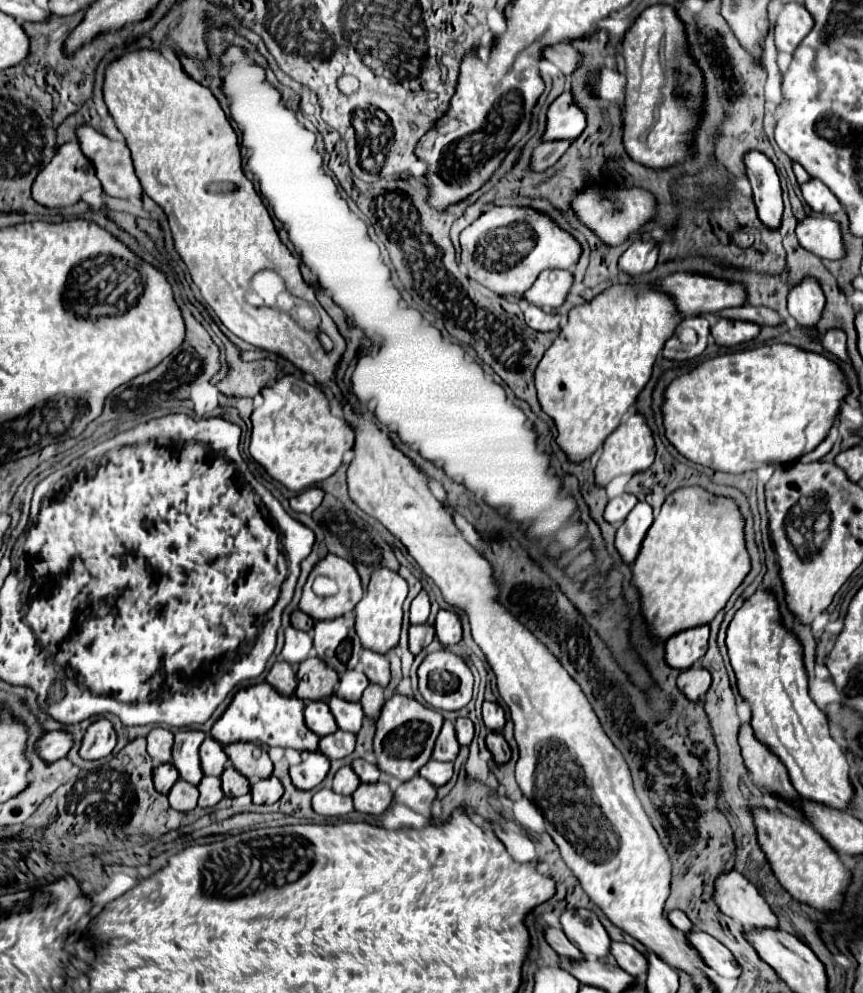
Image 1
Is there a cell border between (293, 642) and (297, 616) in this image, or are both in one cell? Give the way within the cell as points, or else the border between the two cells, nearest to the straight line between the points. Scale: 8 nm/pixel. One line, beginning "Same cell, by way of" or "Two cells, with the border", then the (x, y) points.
Two cells, with the border (291, 625), (294, 628), (297, 628), (298, 630), (303, 630), (304, 632), (309, 632), (311, 634)

